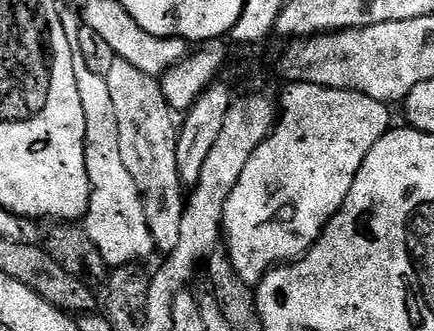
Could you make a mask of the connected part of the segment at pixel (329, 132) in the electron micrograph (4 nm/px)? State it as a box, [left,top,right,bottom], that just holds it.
[223,84,393,288]

